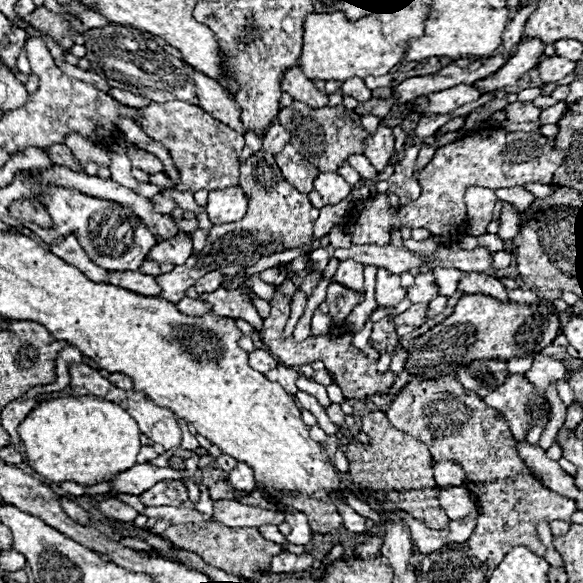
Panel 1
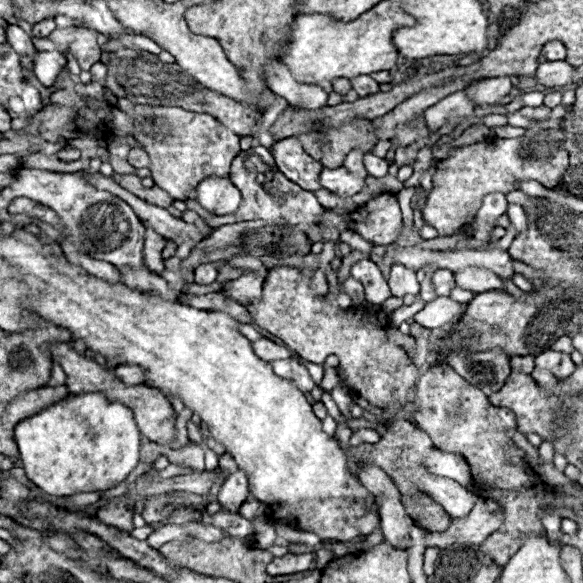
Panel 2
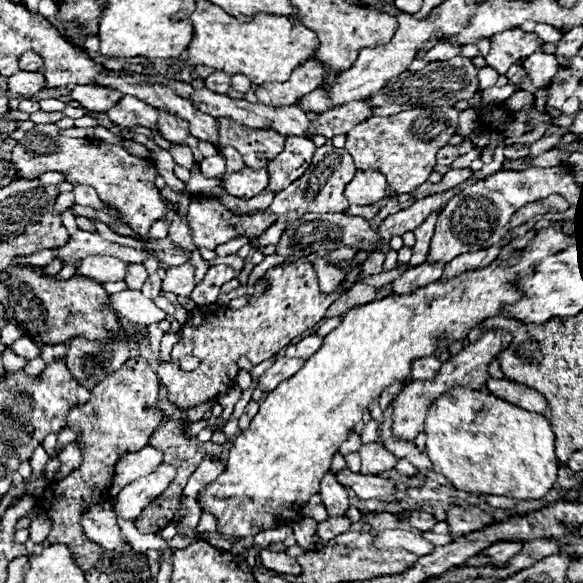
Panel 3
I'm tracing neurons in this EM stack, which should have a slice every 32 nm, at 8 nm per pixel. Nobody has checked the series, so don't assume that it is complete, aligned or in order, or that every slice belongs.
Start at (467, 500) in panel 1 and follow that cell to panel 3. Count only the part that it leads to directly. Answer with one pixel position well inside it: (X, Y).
(132, 500)

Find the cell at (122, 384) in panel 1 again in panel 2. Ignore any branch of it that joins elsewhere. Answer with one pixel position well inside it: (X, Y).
(131, 376)

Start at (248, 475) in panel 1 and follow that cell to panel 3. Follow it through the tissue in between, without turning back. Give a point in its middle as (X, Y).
(337, 501)

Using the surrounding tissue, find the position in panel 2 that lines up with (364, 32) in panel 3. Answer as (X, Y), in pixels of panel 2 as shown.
(215, 23)

